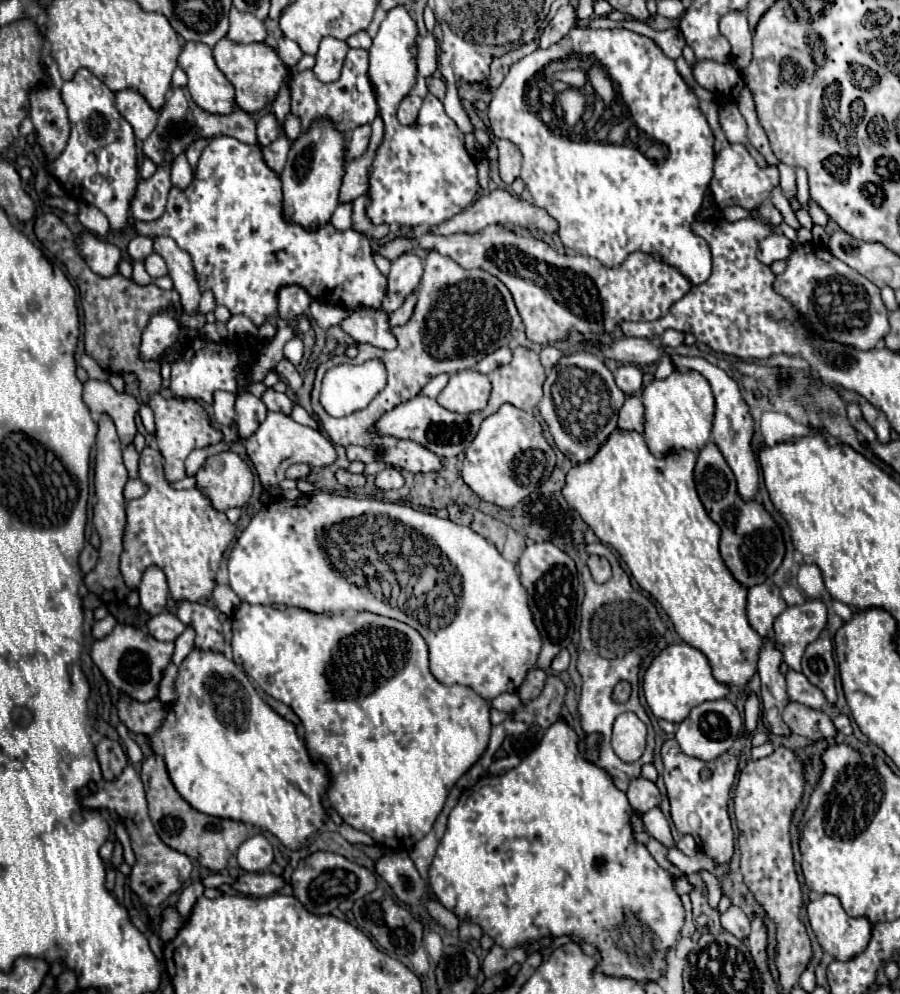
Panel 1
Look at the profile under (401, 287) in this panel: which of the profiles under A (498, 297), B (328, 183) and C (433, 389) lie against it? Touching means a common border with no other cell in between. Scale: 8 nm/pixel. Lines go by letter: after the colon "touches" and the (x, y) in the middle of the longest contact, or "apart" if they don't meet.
A: touches (421, 276)
B: apart
C: apart

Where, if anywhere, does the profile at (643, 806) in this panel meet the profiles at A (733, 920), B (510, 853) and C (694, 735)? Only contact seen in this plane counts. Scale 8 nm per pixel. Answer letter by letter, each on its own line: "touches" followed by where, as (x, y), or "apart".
A: apart
B: touches (629, 802)
C: apart

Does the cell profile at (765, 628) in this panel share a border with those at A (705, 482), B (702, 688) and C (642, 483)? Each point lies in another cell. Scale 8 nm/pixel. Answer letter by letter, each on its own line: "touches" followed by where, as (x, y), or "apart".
A: touches (758, 584)
B: apart
C: touches (749, 622)

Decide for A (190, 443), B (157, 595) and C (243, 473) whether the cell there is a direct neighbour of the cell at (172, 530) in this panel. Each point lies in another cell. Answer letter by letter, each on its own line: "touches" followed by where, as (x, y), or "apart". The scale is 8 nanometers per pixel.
A: touches (162, 464)
B: touches (161, 571)
C: touches (210, 499)

